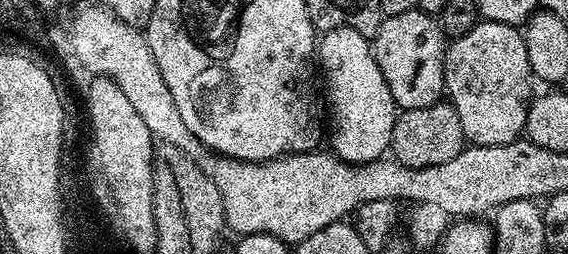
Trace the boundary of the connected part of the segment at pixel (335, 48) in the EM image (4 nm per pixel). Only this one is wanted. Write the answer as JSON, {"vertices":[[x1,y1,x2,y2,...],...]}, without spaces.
{"vertices":[[352,27,327,29,317,42,316,61,322,64,320,77,326,80,324,97,330,100,330,113,334,116,334,134,328,137,334,144,334,156,351,165,379,160,385,154,382,152,390,149,396,106,374,58,371,38,352,31]]}

